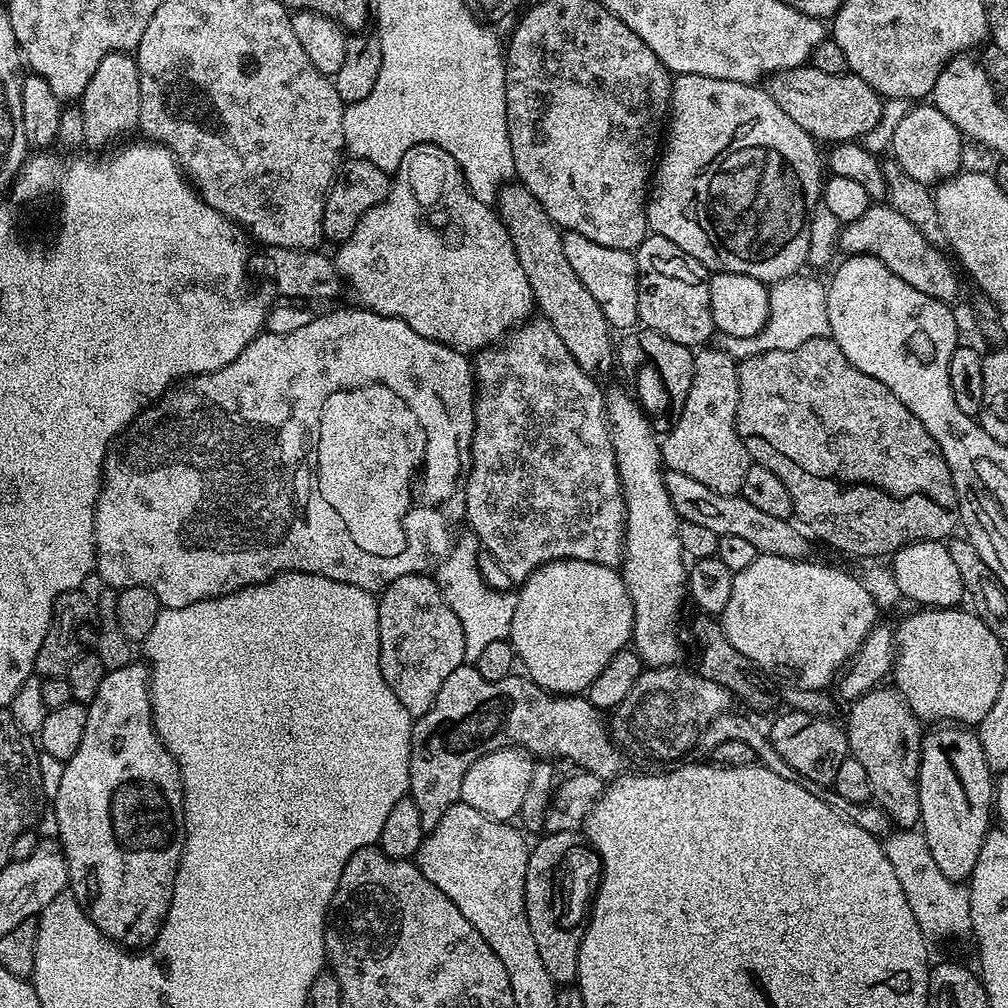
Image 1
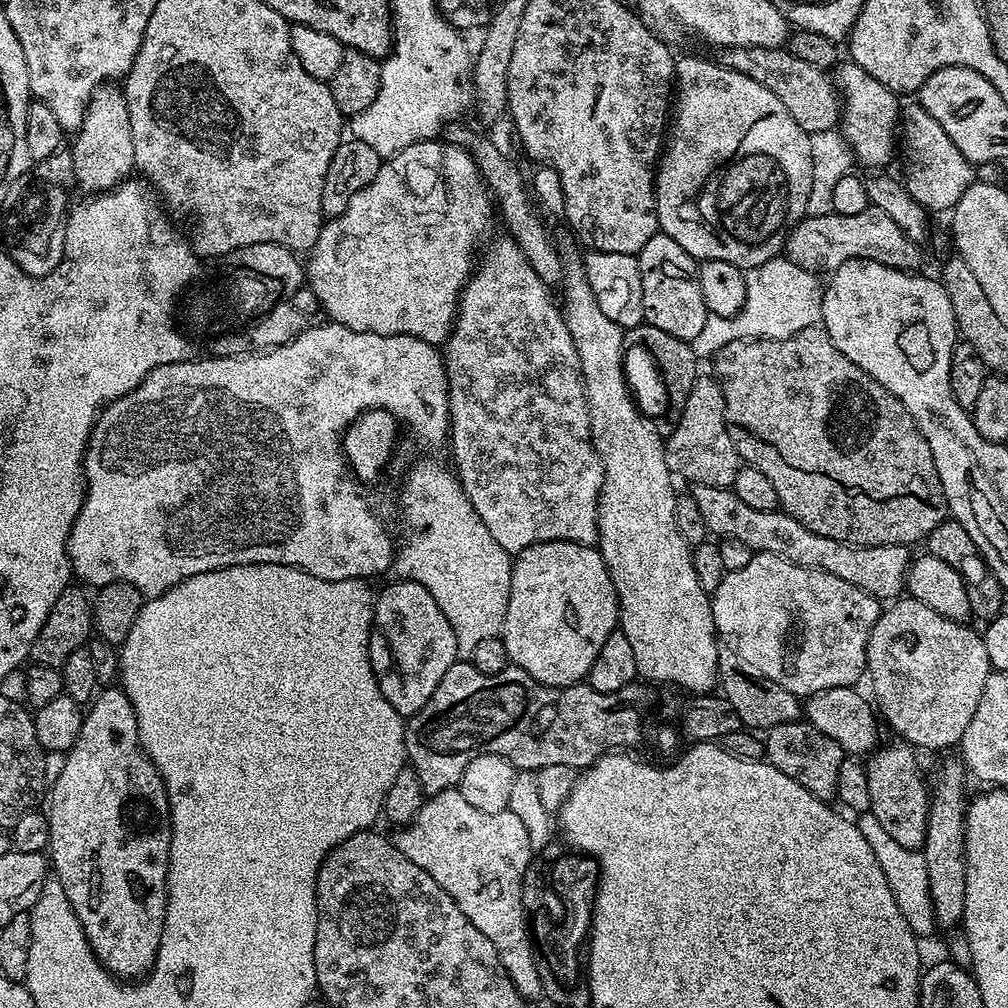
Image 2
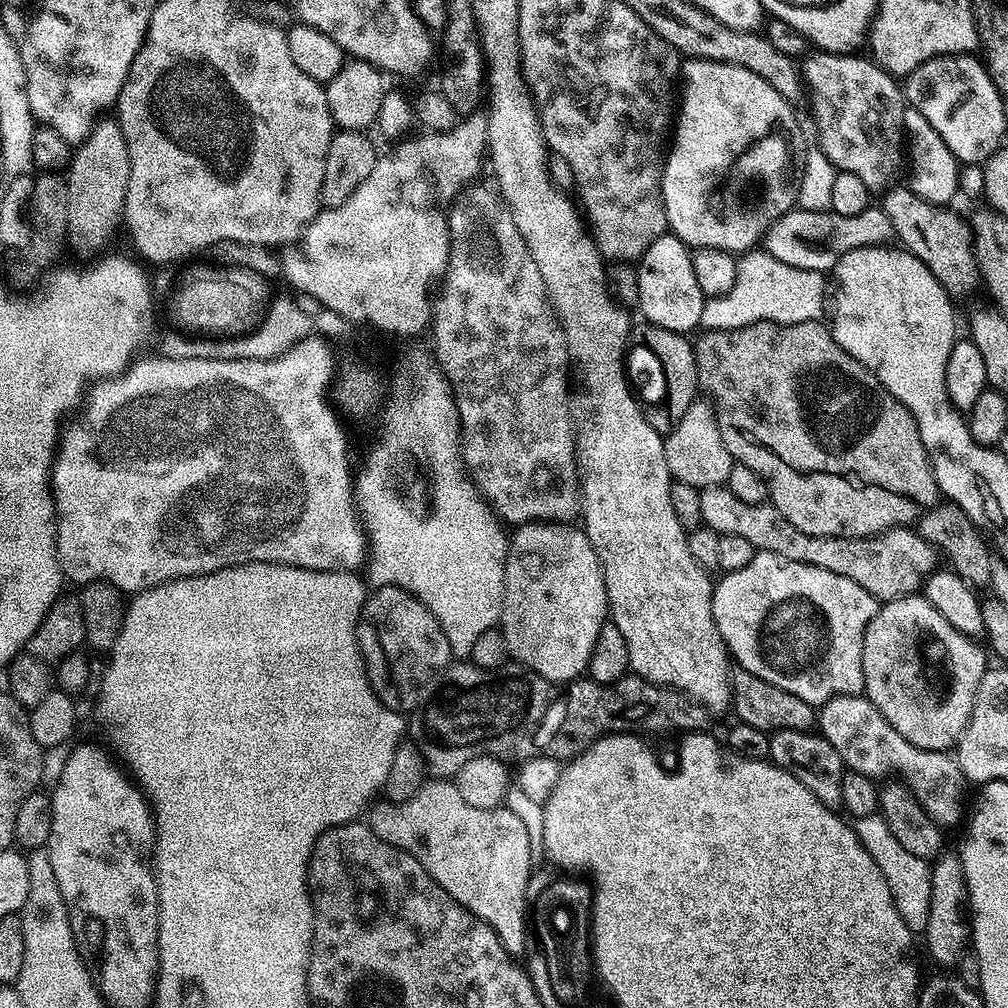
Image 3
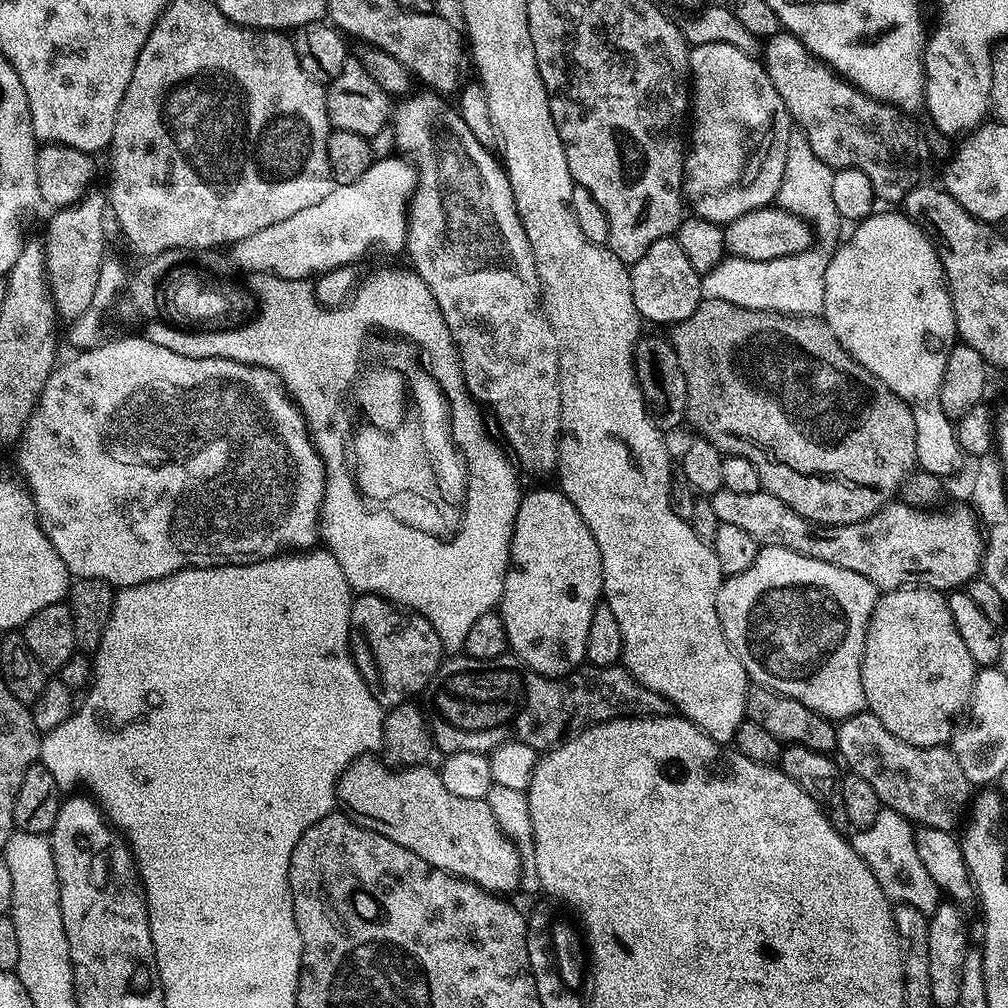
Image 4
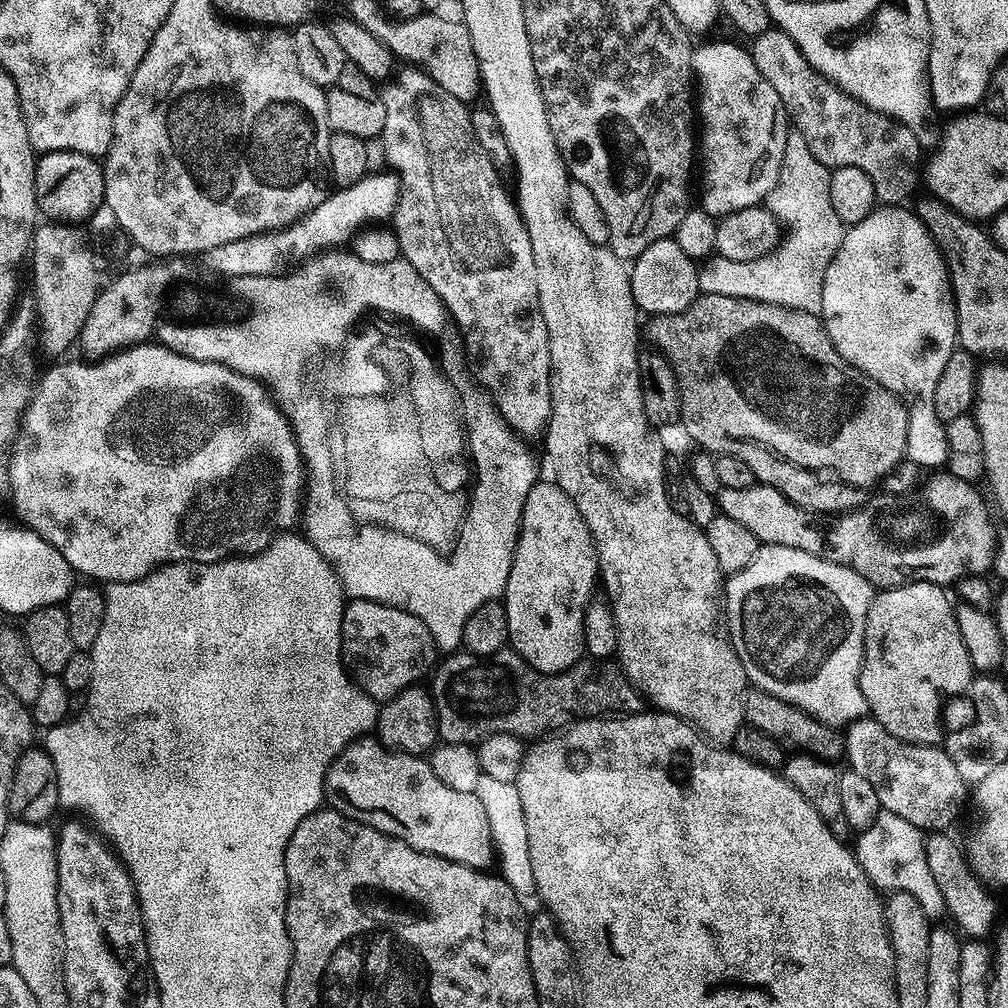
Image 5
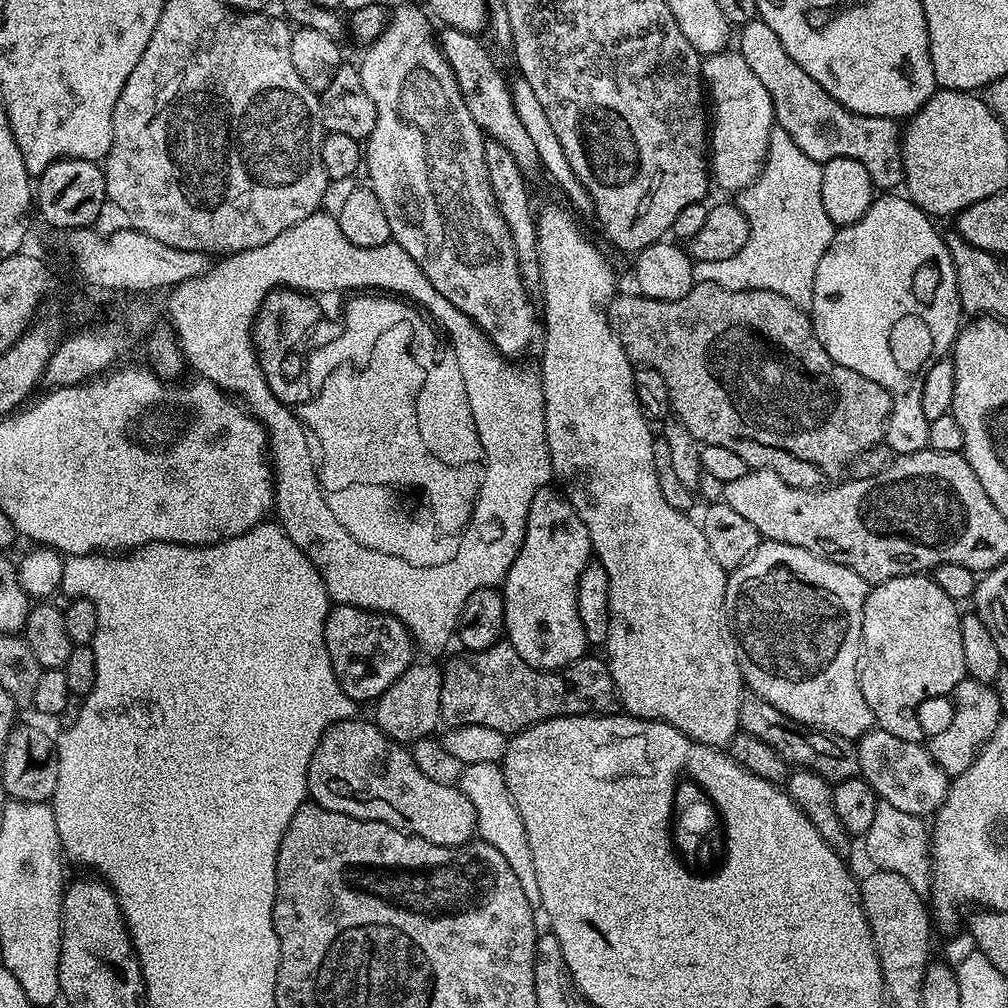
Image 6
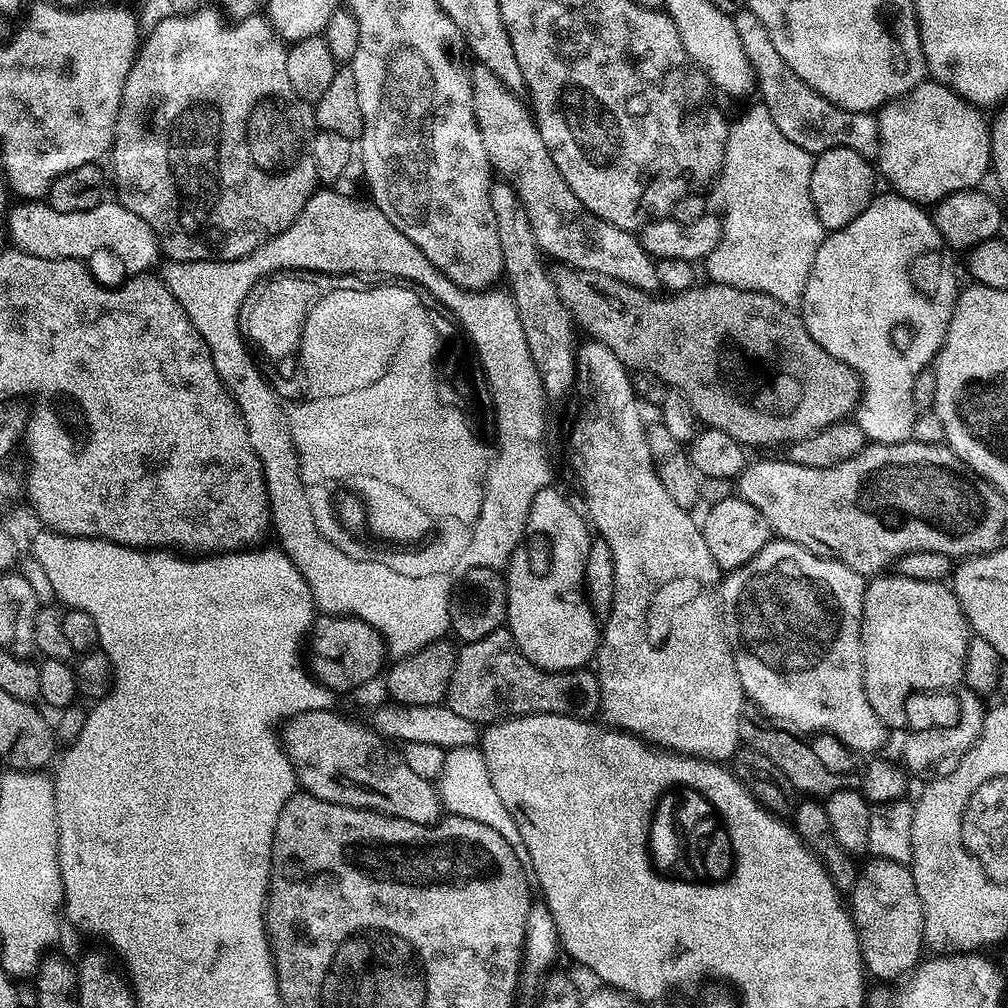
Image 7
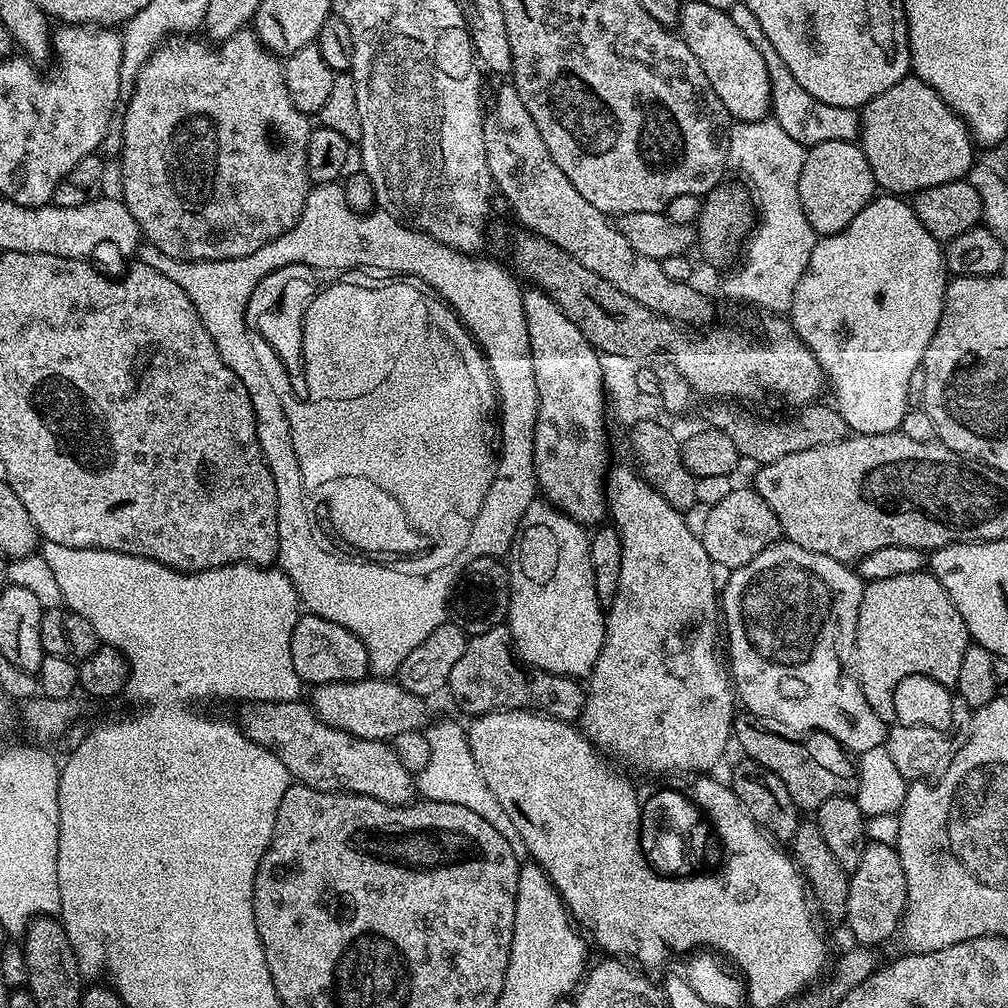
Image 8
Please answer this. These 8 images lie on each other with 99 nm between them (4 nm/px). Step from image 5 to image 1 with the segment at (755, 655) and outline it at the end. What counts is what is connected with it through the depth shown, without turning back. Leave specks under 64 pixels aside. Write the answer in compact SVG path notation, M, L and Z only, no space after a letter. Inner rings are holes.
M757 555L756 560L750 562L750 566L746 566L746 570L735 573L734 590L730 590L730 602L726 602L726 610L722 614L722 623L726 638L730 638L734 650L746 657L761 673L769 672L770 675L777 676L780 680L788 680L784 682L798 688L827 689L828 683L831 682L832 684L837 679L838 673L852 659L855 652L862 646L863 640L867 638L868 632L877 623L878 607L867 592L863 579L856 577L855 580L850 573L843 572L840 568L831 568L828 564L811 564L810 561L811 559L808 558L791 560L781 556Z

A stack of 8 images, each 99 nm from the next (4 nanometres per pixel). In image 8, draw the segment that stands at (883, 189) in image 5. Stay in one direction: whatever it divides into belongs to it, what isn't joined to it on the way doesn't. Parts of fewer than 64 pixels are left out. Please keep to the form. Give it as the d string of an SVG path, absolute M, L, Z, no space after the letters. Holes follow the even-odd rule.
M738 2L727 11L730 22L750 38L750 43L754 45L754 50L762 54L762 62L766 62L766 70L770 74L772 83L772 107L771 115L780 123L782 130L794 138L794 142L805 146L821 144L822 142L846 142L855 141L860 135L860 114L855 108L839 108L830 106L826 102L818 102L814 94L806 94L802 86L798 86L798 78L790 74L790 66L782 62L778 50L774 50L770 37L762 31L762 25L758 22L758 17L754 15L754 10L746 6L743 2Z

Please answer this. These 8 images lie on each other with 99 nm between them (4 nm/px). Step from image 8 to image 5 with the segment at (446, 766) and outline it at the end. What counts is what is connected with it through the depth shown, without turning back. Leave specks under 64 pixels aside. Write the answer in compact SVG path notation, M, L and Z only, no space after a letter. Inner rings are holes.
M481 774L475 790L478 802L482 802L482 807L486 809L486 819L490 822L490 834L495 851L498 853L498 864L500 860L499 875L504 877L508 885L514 890L520 905L525 913L536 914L541 911L540 896L536 893L536 883L534 882L534 869L530 866L530 841L526 835L526 814L522 814L522 798L518 798L518 790L513 782L502 782L499 778L492 778Z

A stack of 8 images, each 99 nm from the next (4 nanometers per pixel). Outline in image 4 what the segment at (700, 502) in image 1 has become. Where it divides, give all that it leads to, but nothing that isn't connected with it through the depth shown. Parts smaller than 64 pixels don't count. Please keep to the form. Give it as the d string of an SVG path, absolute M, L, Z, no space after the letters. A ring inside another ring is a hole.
M721 488L711 493L710 499L719 523L730 523L746 530L761 546L794 550L806 557L853 570L882 592L909 586L949 592L967 585L980 572L982 536L977 518L972 514L928 514L928 522L922 522L923 511L908 502L893 502L885 504L874 515L876 524L867 524L864 520L864 526L862 522L854 522L842 527L813 528L808 524L805 528L788 528L784 520L792 520L792 516L784 516L784 504L769 492L734 494L734 490Z

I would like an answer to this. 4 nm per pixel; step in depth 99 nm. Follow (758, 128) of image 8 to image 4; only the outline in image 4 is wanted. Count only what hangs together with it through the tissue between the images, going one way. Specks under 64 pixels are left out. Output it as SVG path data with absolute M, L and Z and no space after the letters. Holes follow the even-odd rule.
M794 130L790 134L790 142L786 146L786 170L782 174L782 186L775 203L808 221L818 243L799 256L783 256L773 260L743 260L729 255L713 272L701 275L700 295L706 300L721 300L752 312L820 316L826 294L826 266L841 239L842 221L838 206L834 206L834 169L814 154L802 131Z

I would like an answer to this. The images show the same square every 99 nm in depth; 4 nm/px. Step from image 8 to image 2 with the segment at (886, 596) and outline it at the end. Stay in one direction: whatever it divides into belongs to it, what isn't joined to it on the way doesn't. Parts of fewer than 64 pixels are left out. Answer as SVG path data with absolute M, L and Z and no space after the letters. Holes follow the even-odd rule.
M911 598L897 599L892 605L893 608L885 607L881 611L868 639L866 676L872 679L875 707L883 723L888 723L901 741L917 750L959 745L962 734L966 734L966 726L970 726L970 718L974 718L974 710L978 710L982 686L986 686L986 678L993 671L983 635L967 628L967 623L942 618L942 614L930 610L930 606L922 606L922 602Z

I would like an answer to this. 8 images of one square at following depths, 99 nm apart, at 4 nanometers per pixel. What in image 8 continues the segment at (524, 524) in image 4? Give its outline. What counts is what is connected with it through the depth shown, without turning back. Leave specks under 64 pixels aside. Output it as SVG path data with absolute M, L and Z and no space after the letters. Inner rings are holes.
M537 498L532 501L526 514L522 514L522 522L506 560L512 583L512 601L508 607L506 626L512 635L512 646L523 663L541 668L553 676L587 677L598 662L604 645L606 612L598 598L598 590L594 588L589 539L589 533L578 521L571 520L547 500Z

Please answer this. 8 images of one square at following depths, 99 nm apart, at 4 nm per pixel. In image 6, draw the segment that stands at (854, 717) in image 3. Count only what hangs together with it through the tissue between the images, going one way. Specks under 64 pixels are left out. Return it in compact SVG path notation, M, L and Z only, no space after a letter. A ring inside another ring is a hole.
M874 728L861 736L856 745L861 777L871 785L879 799L921 818L933 815L940 808L948 793L950 778L921 743L903 741L894 734Z

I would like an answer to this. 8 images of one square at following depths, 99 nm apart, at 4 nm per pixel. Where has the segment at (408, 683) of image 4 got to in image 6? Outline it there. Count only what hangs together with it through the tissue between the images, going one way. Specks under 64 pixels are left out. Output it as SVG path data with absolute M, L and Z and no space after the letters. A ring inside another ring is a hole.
M333 603L328 609L324 641L326 650L330 654L330 662L334 666L334 674L338 678L342 690L346 690L346 694L354 702L379 700L380 695L414 663L414 656L412 656L414 641L411 632L398 617L386 612L372 612L368 608L355 608L353 604Z

